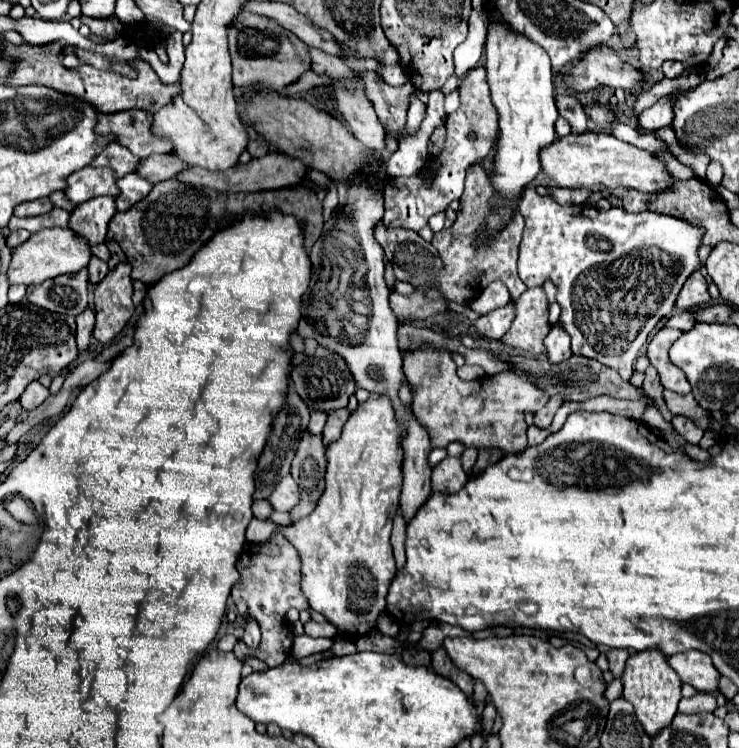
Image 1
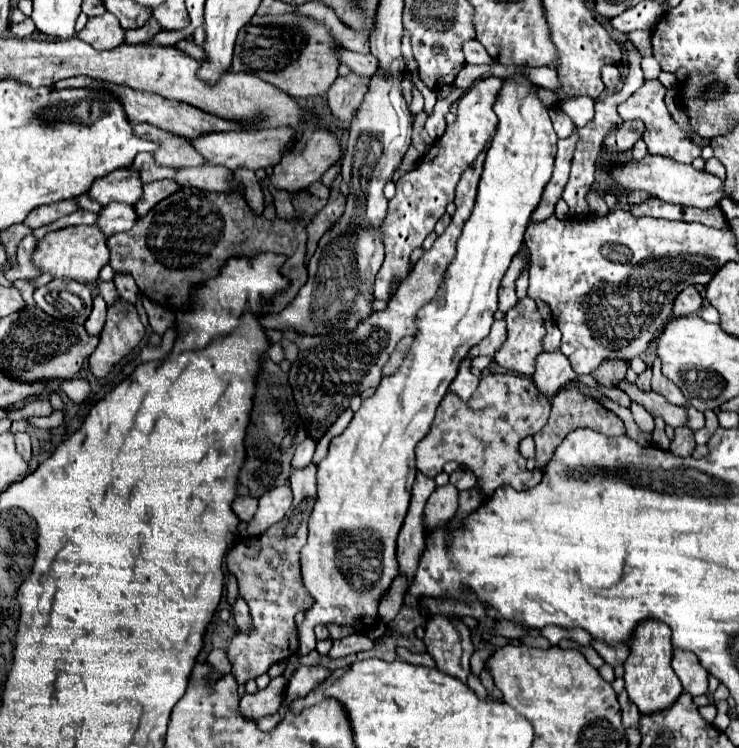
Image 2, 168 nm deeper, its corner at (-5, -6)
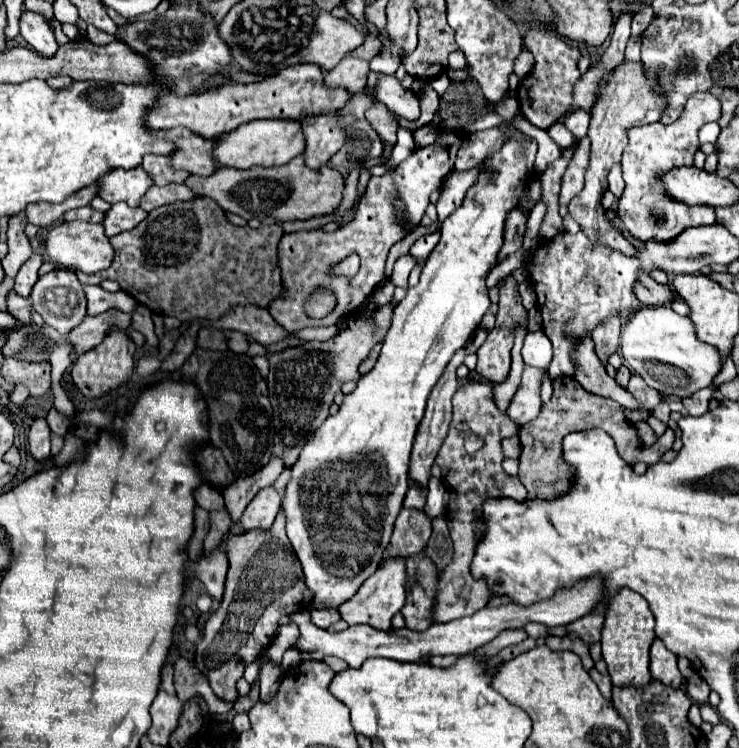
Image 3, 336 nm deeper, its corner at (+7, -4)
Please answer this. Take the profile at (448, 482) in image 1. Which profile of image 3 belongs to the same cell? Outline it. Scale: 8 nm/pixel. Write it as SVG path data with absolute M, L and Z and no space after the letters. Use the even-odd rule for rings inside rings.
M402 508L402 512L396 518L392 540L380 562L384 564L384 560L388 558L408 558L410 554L422 552L432 534L430 522L432 520L420 510Z

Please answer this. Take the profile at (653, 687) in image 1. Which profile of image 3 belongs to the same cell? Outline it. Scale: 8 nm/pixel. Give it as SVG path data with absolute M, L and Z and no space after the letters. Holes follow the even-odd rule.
M622 588L620 596L612 596L608 600L608 612L604 612L604 628L602 628L602 658L608 666L612 684L632 684L632 686L644 686L652 680L648 670L648 654L654 634L654 616L648 608L648 602L632 592L630 588Z

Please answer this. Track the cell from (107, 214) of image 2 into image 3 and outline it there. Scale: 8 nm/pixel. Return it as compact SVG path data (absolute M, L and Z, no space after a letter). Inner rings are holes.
M124 202L112 204L112 208L106 212L106 220L104 220L104 228L106 234L112 238L120 232L132 230L136 228L136 224L140 224L148 214L142 208L130 208Z

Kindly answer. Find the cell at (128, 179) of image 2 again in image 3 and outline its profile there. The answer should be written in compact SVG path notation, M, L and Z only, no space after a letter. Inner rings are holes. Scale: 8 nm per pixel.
M140 166L132 170L124 170L124 168L112 170L104 178L100 178L100 182L102 182L98 192L100 198L104 198L110 204L126 202L132 208L140 206L144 192L148 192L148 188L154 184L148 172L144 172L144 168Z

